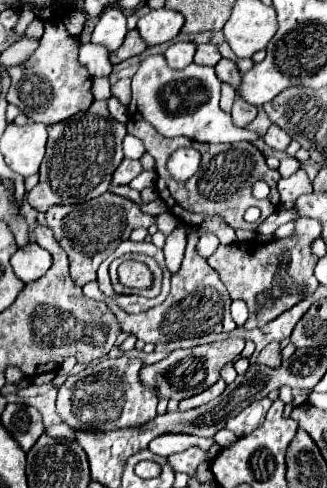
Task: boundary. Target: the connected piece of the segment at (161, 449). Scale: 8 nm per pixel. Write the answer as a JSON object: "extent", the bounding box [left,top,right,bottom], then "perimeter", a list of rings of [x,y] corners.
{"extent":[149,433,215,457],"perimeter":[[[167,433],[167,435],[161,435],[157,437],[149,449],[153,451],[154,454],[168,457],[169,455],[179,453],[179,451],[185,451],[189,447],[199,447],[203,451],[207,451],[215,441],[213,439],[203,439],[203,437],[195,437],[195,435],[179,435],[179,433]]]}

